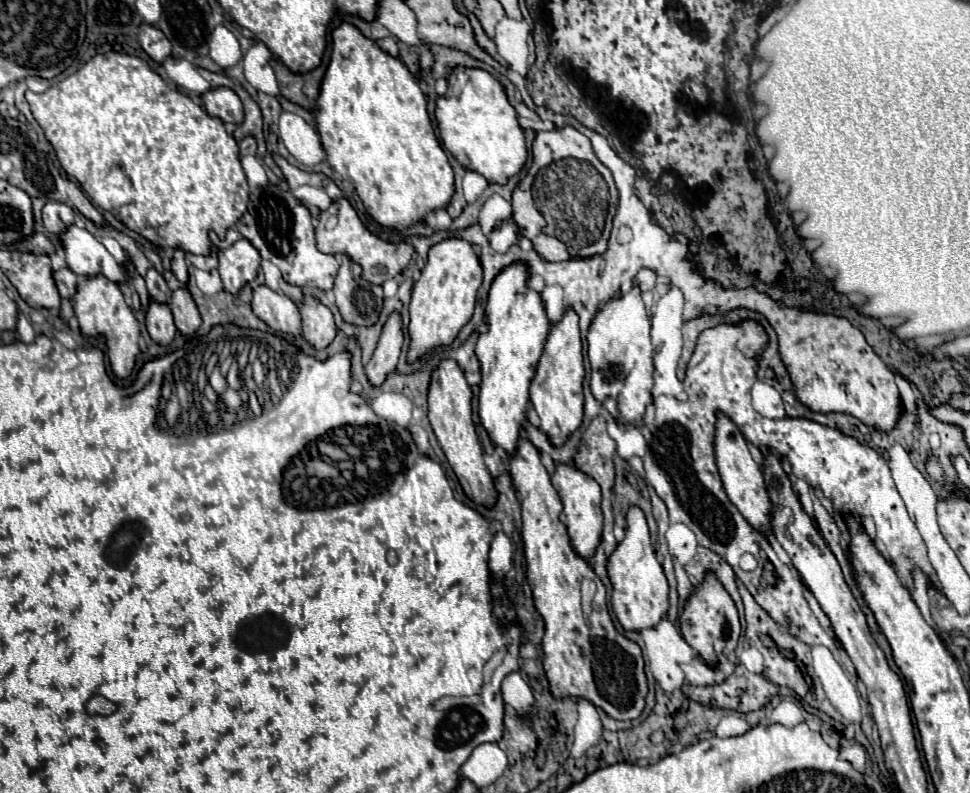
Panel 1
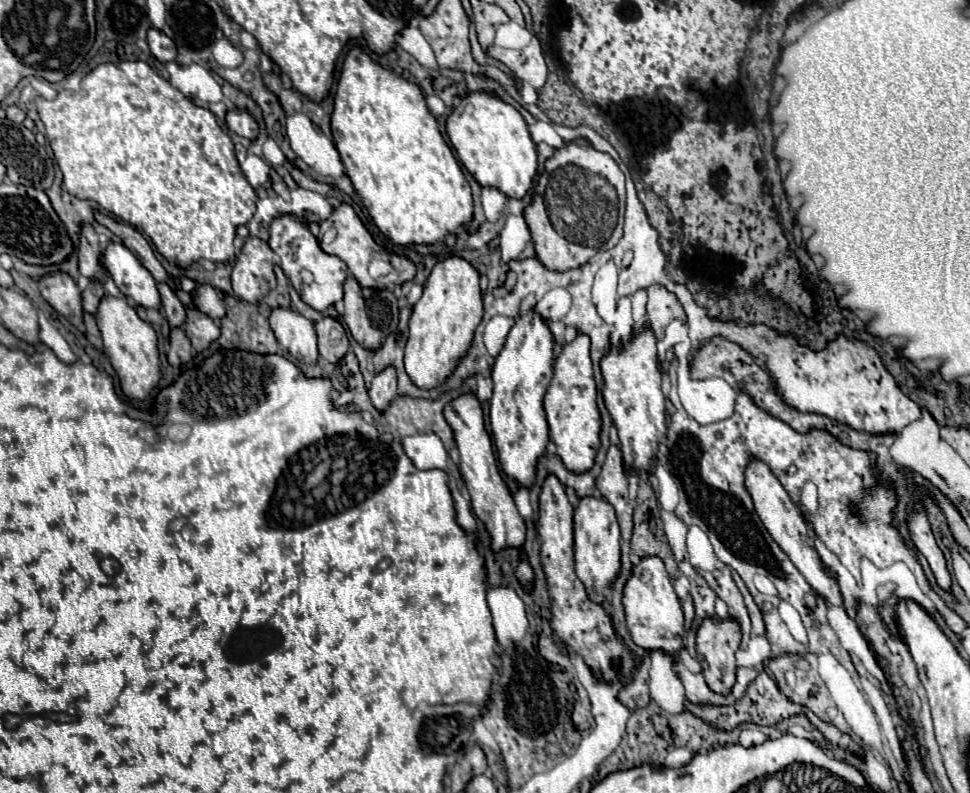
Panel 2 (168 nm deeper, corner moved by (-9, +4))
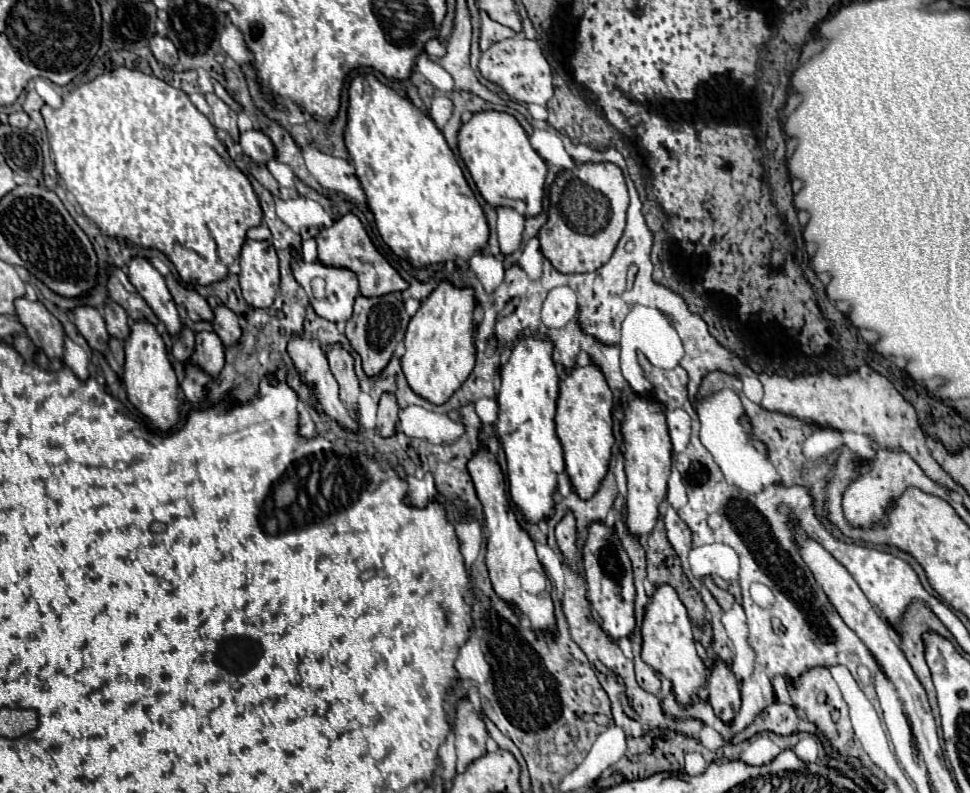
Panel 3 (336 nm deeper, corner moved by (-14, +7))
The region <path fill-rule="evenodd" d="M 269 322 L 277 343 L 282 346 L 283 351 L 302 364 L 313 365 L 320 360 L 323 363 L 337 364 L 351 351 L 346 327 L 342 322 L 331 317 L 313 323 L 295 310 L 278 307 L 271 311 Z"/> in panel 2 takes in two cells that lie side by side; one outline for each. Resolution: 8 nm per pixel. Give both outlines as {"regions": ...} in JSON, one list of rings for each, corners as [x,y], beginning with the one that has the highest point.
{"regions":[[[[278,307],[269,318],[277,343],[284,352],[302,364],[317,364],[320,361],[315,325],[295,310]]],[[[331,317],[314,323],[318,352],[323,363],[337,364],[350,352],[348,331],[342,322]]]]}

